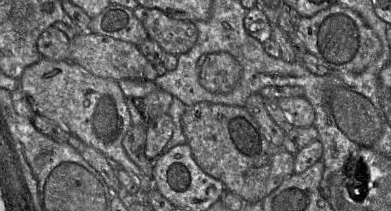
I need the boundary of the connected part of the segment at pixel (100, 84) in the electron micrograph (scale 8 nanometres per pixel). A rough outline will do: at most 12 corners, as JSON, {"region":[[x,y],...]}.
{"region":[[69,60],[28,66],[21,91],[143,192],[123,146],[133,124],[118,81]]}

